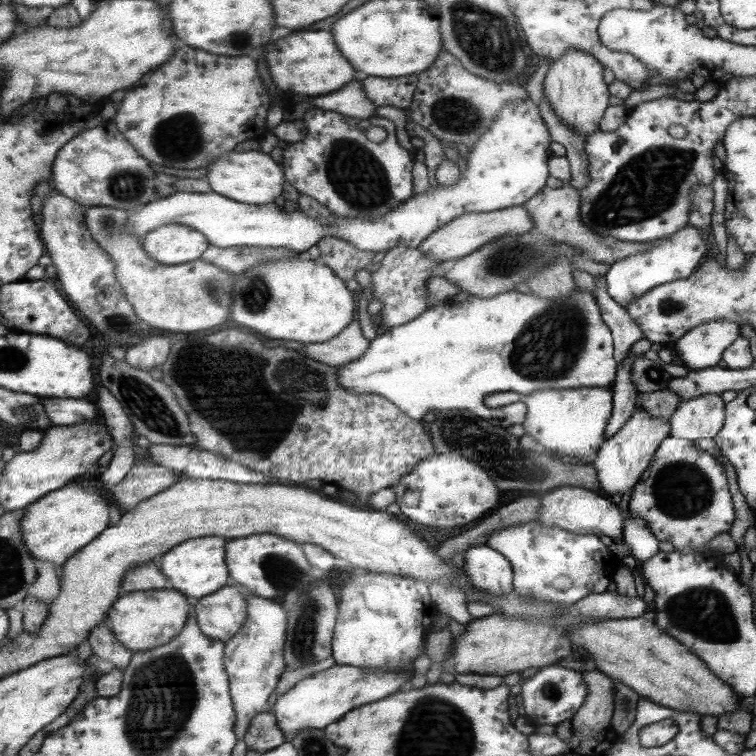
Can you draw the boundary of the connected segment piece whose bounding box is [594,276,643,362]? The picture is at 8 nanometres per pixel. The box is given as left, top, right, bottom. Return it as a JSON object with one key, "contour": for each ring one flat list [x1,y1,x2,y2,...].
{"contour":[[596,276,595,283,594,296,602,309,604,322,611,327,611,333,614,334,616,360,622,362,631,352,631,347,643,339,642,328,628,314,626,307,610,297,605,276]]}

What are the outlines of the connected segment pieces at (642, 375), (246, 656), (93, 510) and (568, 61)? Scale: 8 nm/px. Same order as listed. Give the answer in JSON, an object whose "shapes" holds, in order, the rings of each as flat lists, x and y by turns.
{"shapes":[[[636,357,632,361,632,384,641,392,662,391,668,387,671,376,666,369,650,359]],[[260,596,248,598,248,618,239,634,234,635,228,642,228,676,232,676,232,695,234,698,235,714,238,718,235,734,240,740,247,735,251,721,257,715,268,710,271,695,275,692,280,681,280,675,287,668,284,660,284,647,287,644,286,610,274,600,266,600]],[[68,485,36,500,23,509,23,541,35,561,46,561,58,566,102,534,110,524,110,504,104,496,86,491,82,486]],[[572,49,560,55,560,59,550,61,543,82,543,94,560,121,584,138,598,130,604,110,610,106,608,84,602,80,602,63,591,53,578,49]]]}

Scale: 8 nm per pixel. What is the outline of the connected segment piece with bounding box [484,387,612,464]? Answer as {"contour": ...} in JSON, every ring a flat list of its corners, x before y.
{"contour":[[568,388,568,390,542,390,532,392,530,396,520,396,516,392,495,392,484,398,484,404,490,408,498,408,508,404,524,403,527,408,527,418,523,422,525,434,532,436,538,444,561,455,574,456,585,463,594,462,593,454,597,453,606,439,607,424,612,416,612,390,608,388]]}

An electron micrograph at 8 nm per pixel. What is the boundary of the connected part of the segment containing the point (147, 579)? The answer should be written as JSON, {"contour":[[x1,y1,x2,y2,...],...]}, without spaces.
{"contour":[[161,558,150,560,146,564,138,564,124,575,122,590,124,592,138,592,145,590,162,590,169,587,170,583,165,574,162,574,159,563]]}

